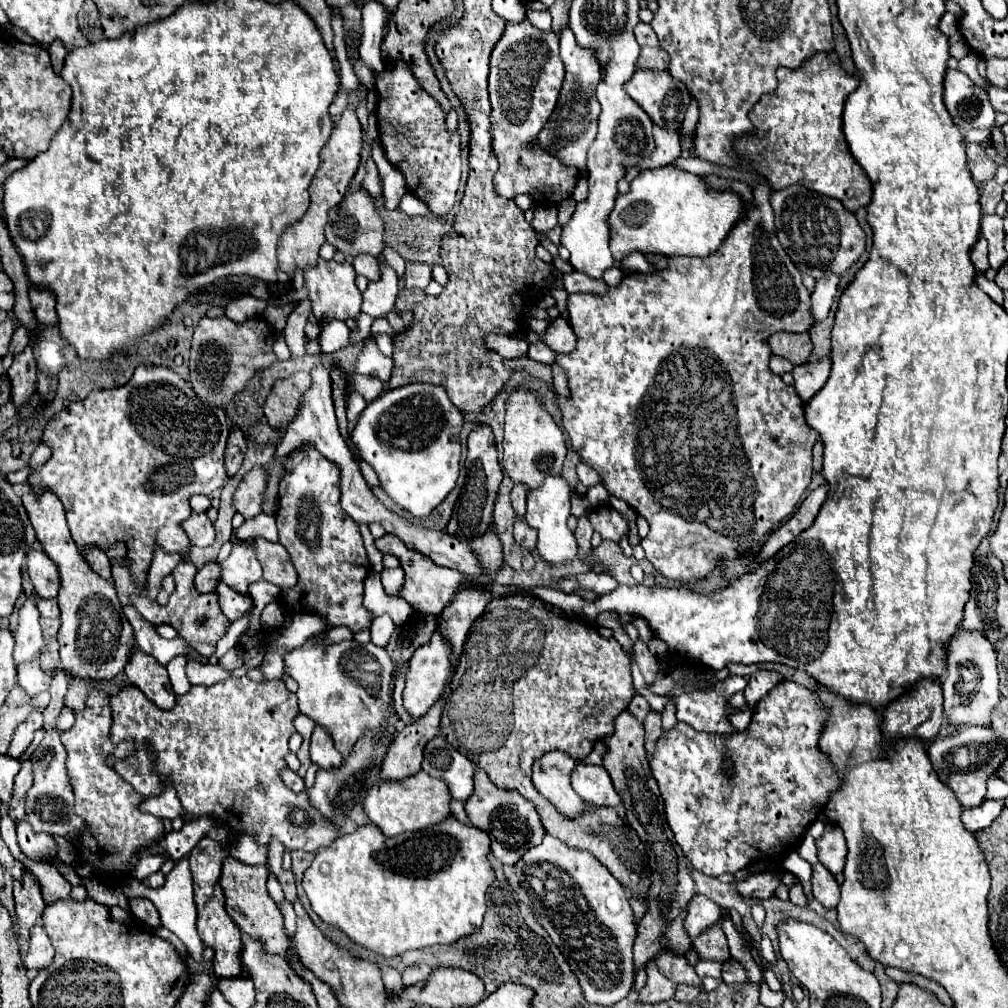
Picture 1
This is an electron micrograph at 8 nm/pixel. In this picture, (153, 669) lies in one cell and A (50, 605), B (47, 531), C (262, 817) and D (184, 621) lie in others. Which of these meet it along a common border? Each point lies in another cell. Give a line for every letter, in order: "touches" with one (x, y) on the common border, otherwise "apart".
A: apart
B: touches (127, 659)
C: touches (152, 701)
D: apart

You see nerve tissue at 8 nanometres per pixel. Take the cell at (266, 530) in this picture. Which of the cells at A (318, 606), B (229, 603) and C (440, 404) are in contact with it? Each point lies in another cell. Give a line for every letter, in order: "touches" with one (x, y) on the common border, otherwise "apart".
A: touches (277, 527)
B: apart
C: apart

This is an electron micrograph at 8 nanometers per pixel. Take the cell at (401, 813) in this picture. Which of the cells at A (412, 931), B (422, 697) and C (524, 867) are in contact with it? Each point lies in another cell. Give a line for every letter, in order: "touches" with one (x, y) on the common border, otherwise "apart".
A: touches (407, 831)
B: apart
C: apart

